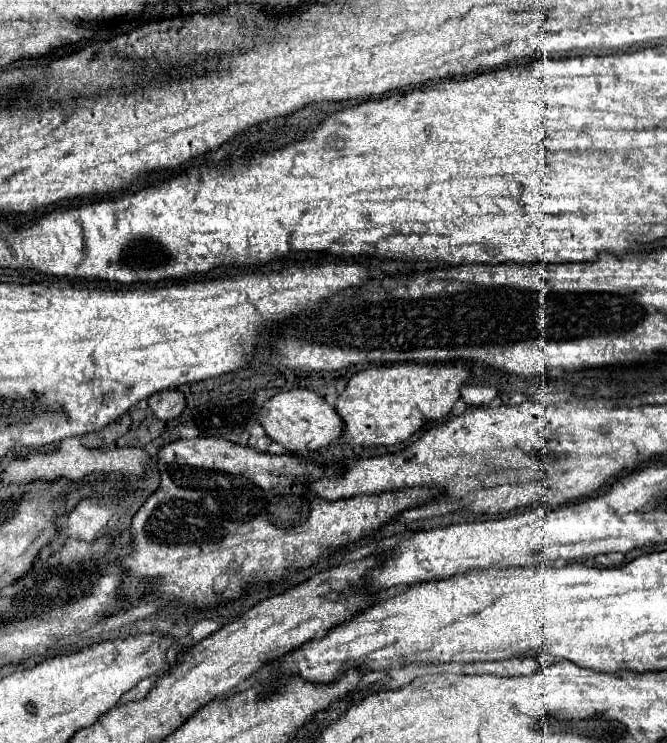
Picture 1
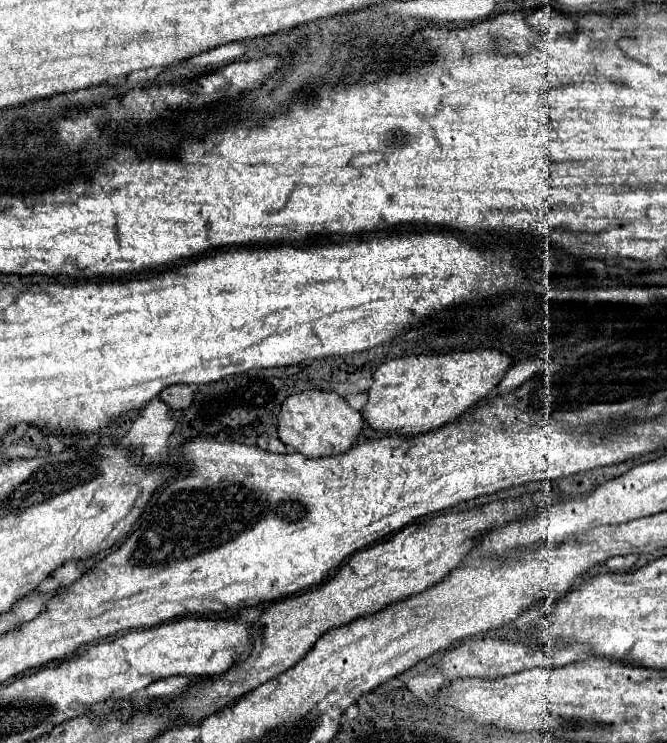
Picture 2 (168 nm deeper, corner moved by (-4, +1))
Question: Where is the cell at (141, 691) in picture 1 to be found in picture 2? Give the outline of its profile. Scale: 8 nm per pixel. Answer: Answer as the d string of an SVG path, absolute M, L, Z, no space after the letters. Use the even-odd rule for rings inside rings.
M165 677L165 679L151 683L147 687L147 693L149 697L157 697L157 699L173 697L173 695L179 695L189 685L189 681L191 681L189 677Z

